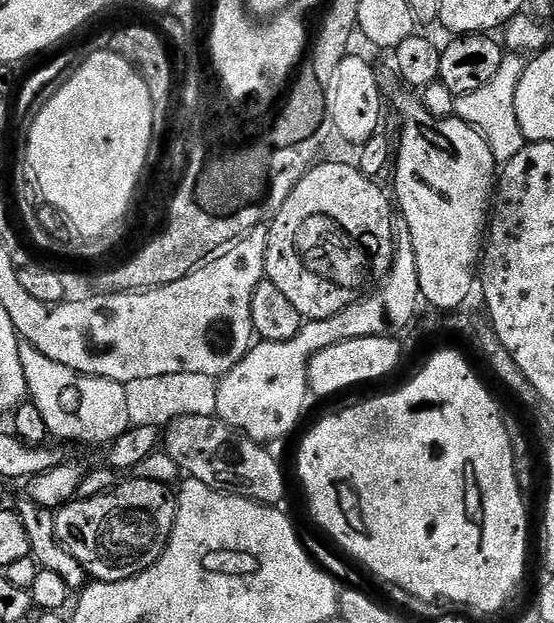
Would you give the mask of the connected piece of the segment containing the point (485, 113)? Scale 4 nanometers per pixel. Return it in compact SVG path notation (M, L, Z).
M507 55L500 62L500 70L496 70L496 78L488 82L480 90L472 90L472 94L457 97L454 102L454 115L465 124L470 124L488 142L495 161L505 166L520 150L526 147L526 135L520 130L520 122L516 118L516 86L520 86L520 78L524 60L521 55Z

